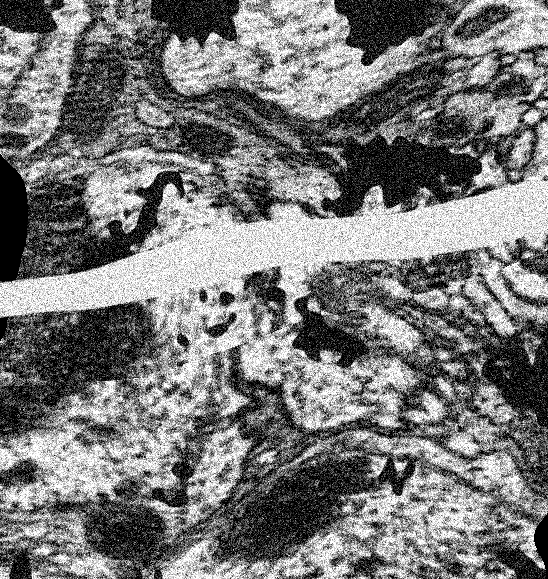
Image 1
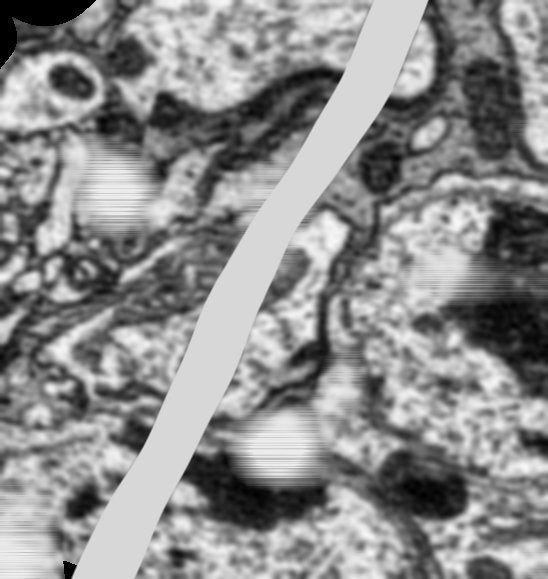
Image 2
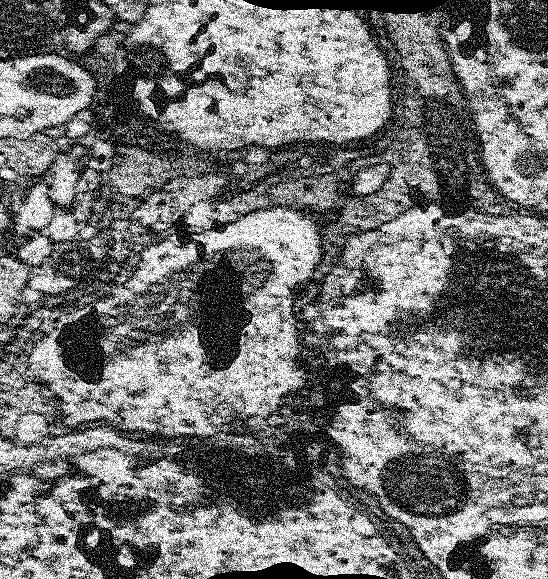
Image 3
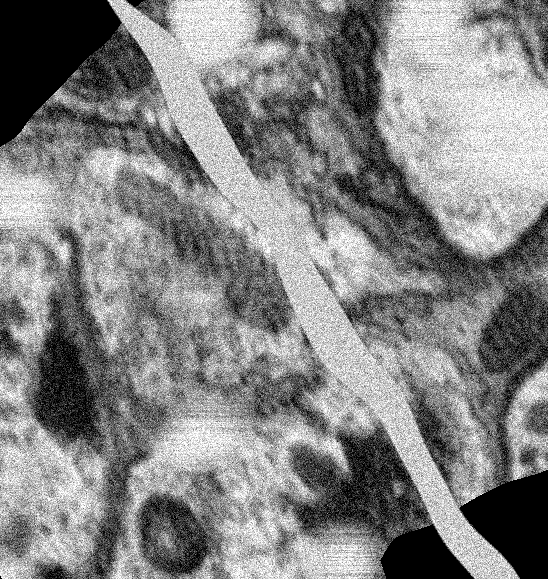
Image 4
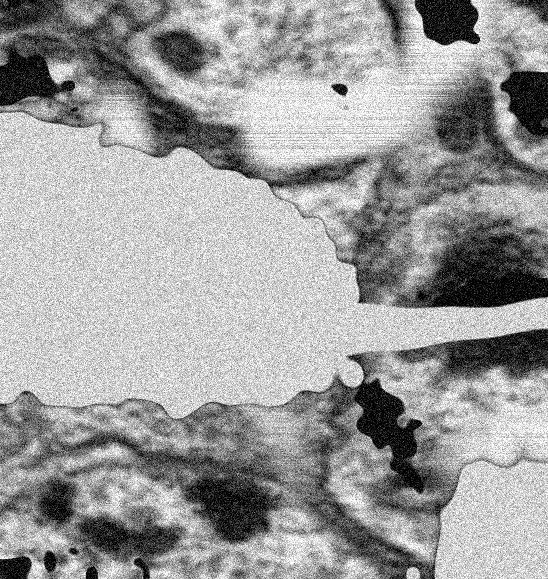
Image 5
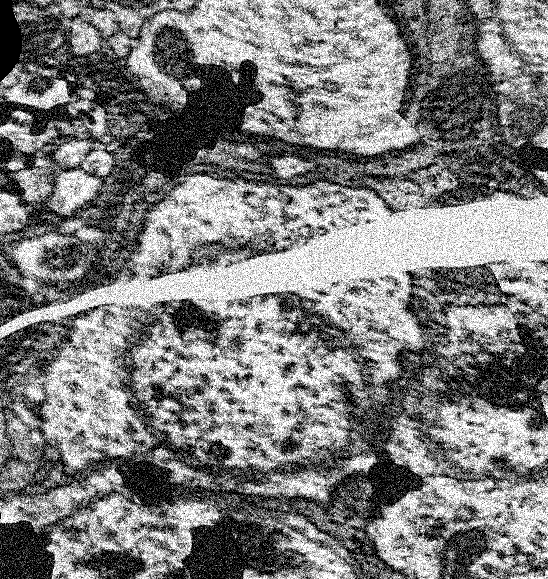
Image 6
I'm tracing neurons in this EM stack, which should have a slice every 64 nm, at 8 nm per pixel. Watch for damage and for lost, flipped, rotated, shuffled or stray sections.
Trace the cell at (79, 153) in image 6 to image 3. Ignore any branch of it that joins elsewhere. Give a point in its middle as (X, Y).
(37, 211)

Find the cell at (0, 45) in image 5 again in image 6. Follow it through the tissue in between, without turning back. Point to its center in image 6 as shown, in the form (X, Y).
(41, 93)

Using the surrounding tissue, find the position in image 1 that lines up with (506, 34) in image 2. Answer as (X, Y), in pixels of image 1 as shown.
(86, 26)

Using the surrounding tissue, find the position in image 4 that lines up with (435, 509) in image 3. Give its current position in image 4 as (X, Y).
(155, 556)

